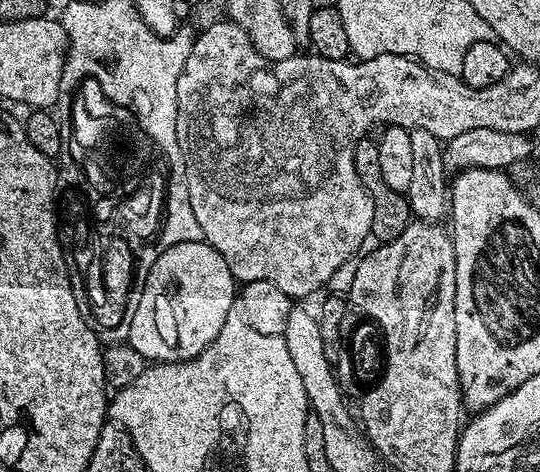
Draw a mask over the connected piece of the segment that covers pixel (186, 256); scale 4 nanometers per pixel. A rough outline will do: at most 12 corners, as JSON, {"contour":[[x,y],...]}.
{"contour":[[206,241],[151,267],[126,342],[196,359],[232,318],[237,281]]}

